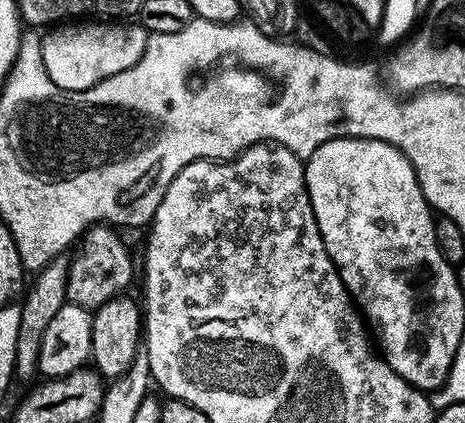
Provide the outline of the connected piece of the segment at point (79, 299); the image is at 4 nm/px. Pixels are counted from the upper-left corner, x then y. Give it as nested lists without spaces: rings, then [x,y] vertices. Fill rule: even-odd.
[[[91,226],[86,229],[77,245],[78,253],[73,253],[68,268],[68,290],[66,299],[81,308],[95,309],[104,302],[121,297],[122,292],[136,276],[136,260],[130,257],[126,244],[110,226]]]

